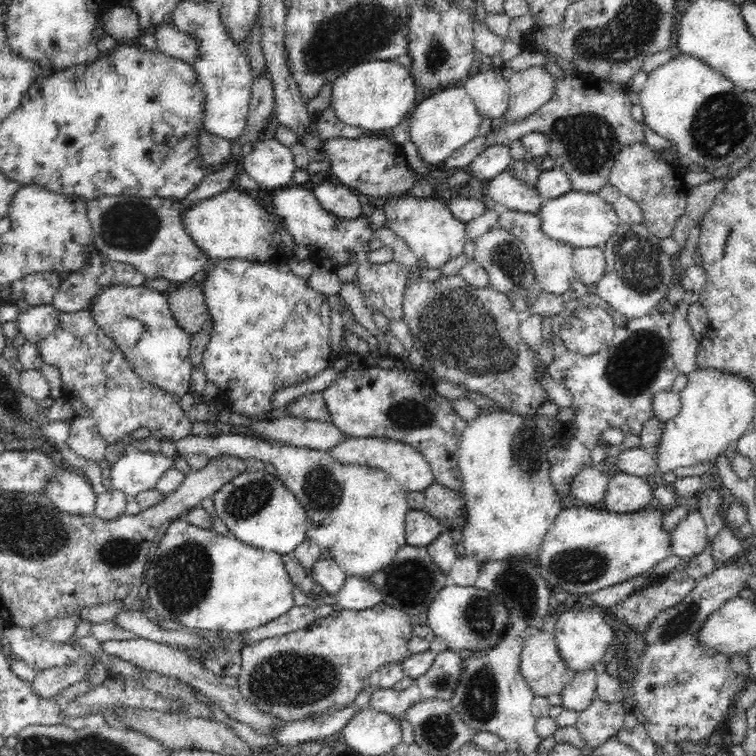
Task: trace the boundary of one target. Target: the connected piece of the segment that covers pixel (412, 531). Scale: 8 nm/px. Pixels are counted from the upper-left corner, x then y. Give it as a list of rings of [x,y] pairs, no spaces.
[[[414,509],[407,512],[405,527],[407,545],[424,548],[432,544],[444,530],[431,514]]]

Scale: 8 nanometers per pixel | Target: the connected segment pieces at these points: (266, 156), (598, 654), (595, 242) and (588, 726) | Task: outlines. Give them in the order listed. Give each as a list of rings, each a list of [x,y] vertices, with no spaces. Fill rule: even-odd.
[[[272,138],[258,140],[240,162],[240,170],[260,184],[260,188],[284,188],[293,184],[296,170],[290,147]]]
[[[578,602],[570,610],[566,610],[557,618],[555,624],[555,641],[562,660],[572,672],[582,672],[595,668],[606,650],[612,644],[614,633],[604,619],[605,611],[590,605],[590,602]]]
[[[574,189],[558,198],[544,201],[537,215],[542,221],[542,232],[548,238],[566,243],[573,248],[603,247],[608,238],[612,238],[620,223],[616,210],[598,193],[592,194]]]
[[[595,698],[586,710],[580,712],[575,727],[588,748],[598,748],[624,727],[626,710],[620,703],[602,702]]]

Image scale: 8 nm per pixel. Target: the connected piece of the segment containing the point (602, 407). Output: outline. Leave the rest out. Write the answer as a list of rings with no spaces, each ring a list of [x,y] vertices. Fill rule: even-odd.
[[[594,291],[571,301],[571,304],[576,303],[580,307],[599,306],[610,312],[615,335],[606,348],[584,356],[568,350],[559,335],[568,312],[552,317],[553,360],[546,371],[572,392],[574,420],[570,426],[576,431],[568,444],[556,445],[548,454],[552,485],[566,500],[571,500],[573,479],[584,468],[594,466],[590,452],[597,446],[602,432],[618,428],[624,435],[639,435],[646,422],[655,417],[652,409],[654,395],[670,390],[673,380],[680,374],[669,351],[670,322],[675,309],[675,301],[669,296],[662,298],[646,316],[637,319],[626,318],[612,311],[609,304]]]

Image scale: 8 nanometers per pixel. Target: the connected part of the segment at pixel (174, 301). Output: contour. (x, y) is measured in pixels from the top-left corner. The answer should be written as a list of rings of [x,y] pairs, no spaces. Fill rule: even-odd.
[[[194,283],[174,285],[166,295],[171,313],[182,329],[190,334],[198,332],[208,316],[202,286]]]

